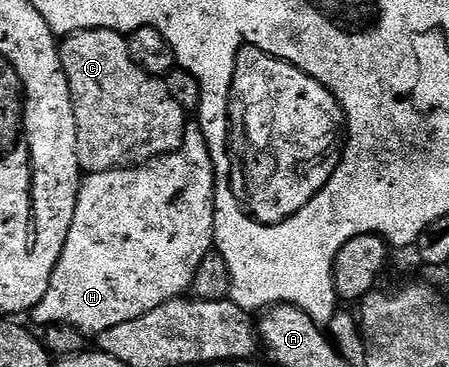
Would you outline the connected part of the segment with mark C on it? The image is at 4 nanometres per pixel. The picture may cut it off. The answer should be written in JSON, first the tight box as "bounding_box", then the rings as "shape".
{"bounding_box":[59,30,187,173],"shape":[[[83,30],[82,32],[74,32],[72,36],[64,37],[60,41],[59,47],[61,49],[61,65],[67,74],[67,82],[71,90],[71,102],[75,110],[77,153],[79,154],[79,166],[82,173],[106,172],[112,168],[128,168],[138,162],[154,160],[156,156],[166,156],[167,153],[181,148],[181,144],[185,140],[187,113],[183,110],[183,106],[179,106],[179,102],[175,102],[175,98],[171,98],[171,94],[167,90],[162,77],[147,74],[147,70],[139,70],[139,66],[135,66],[135,62],[131,58],[128,39],[122,33],[112,32],[111,30]]]}

